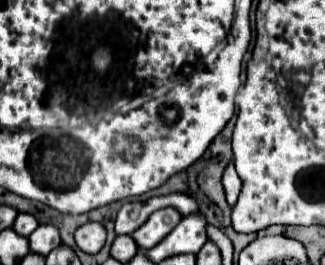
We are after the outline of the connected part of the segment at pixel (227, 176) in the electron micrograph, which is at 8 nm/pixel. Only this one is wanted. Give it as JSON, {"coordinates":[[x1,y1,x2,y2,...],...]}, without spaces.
{"coordinates":[[228,165,226,167,224,177,222,177,222,183,224,183,224,191,226,191,226,201,232,207,238,201,238,195,240,195,240,189,242,189,242,179,238,177,234,165]]}

